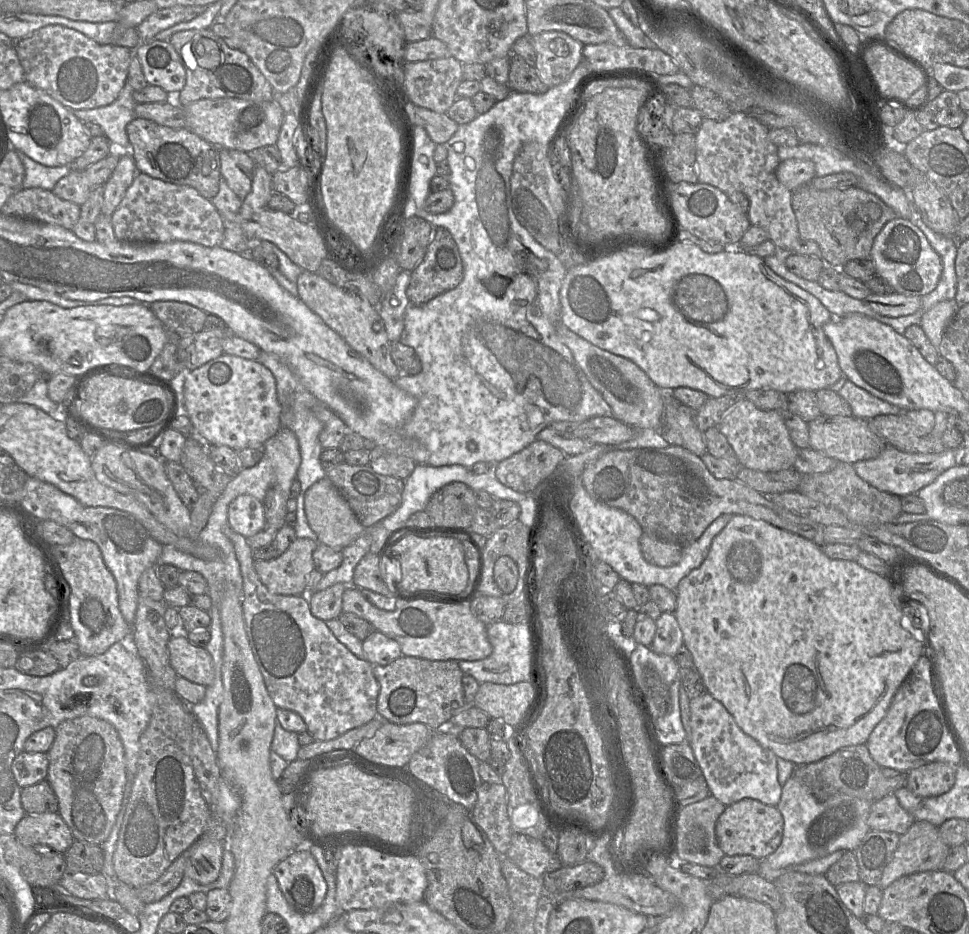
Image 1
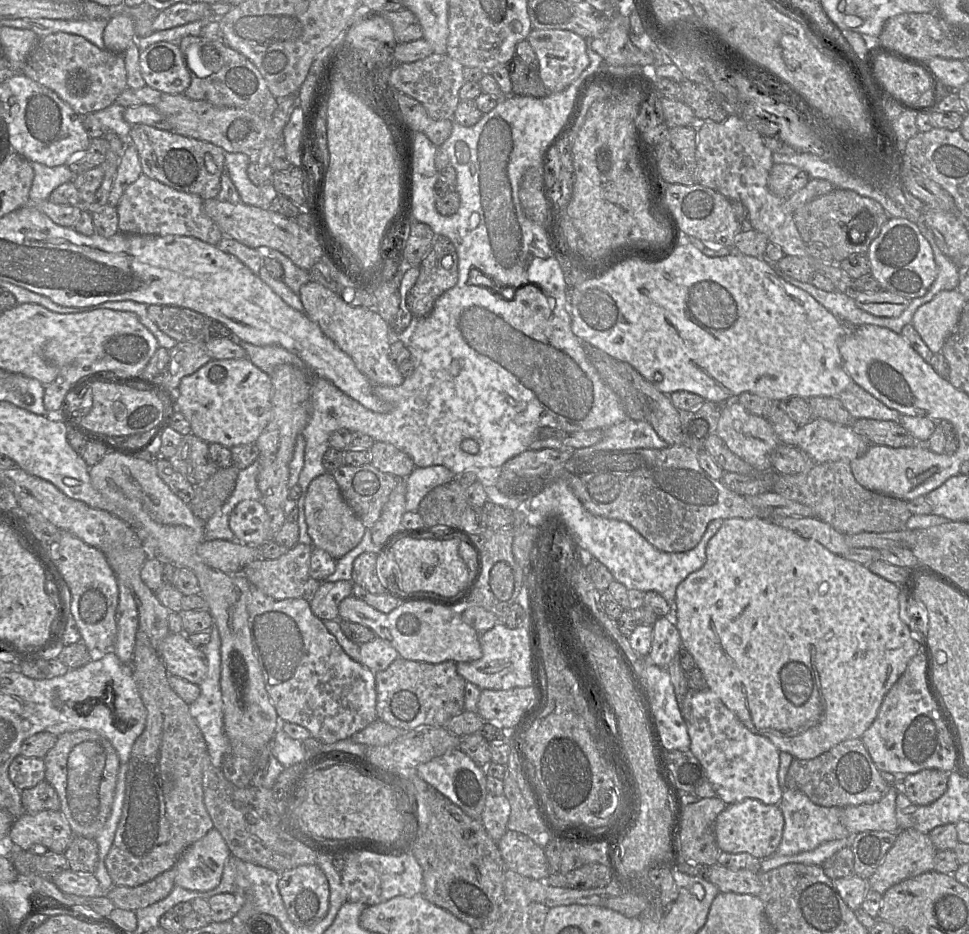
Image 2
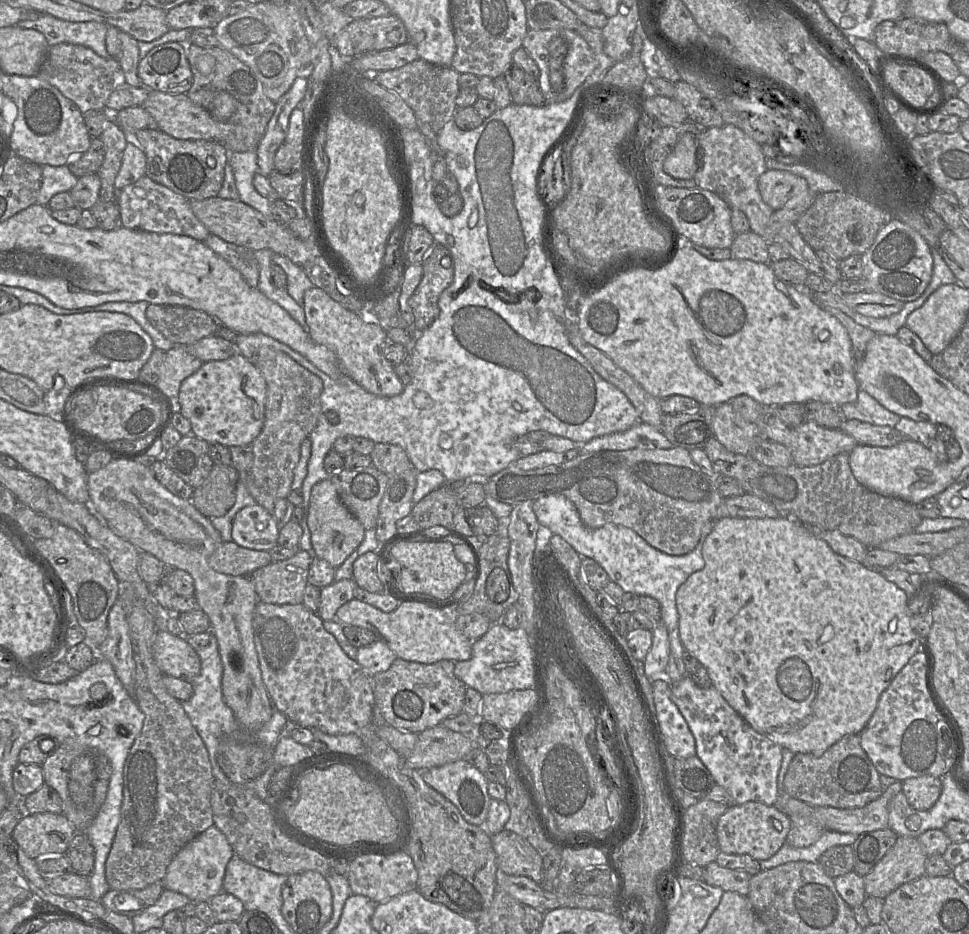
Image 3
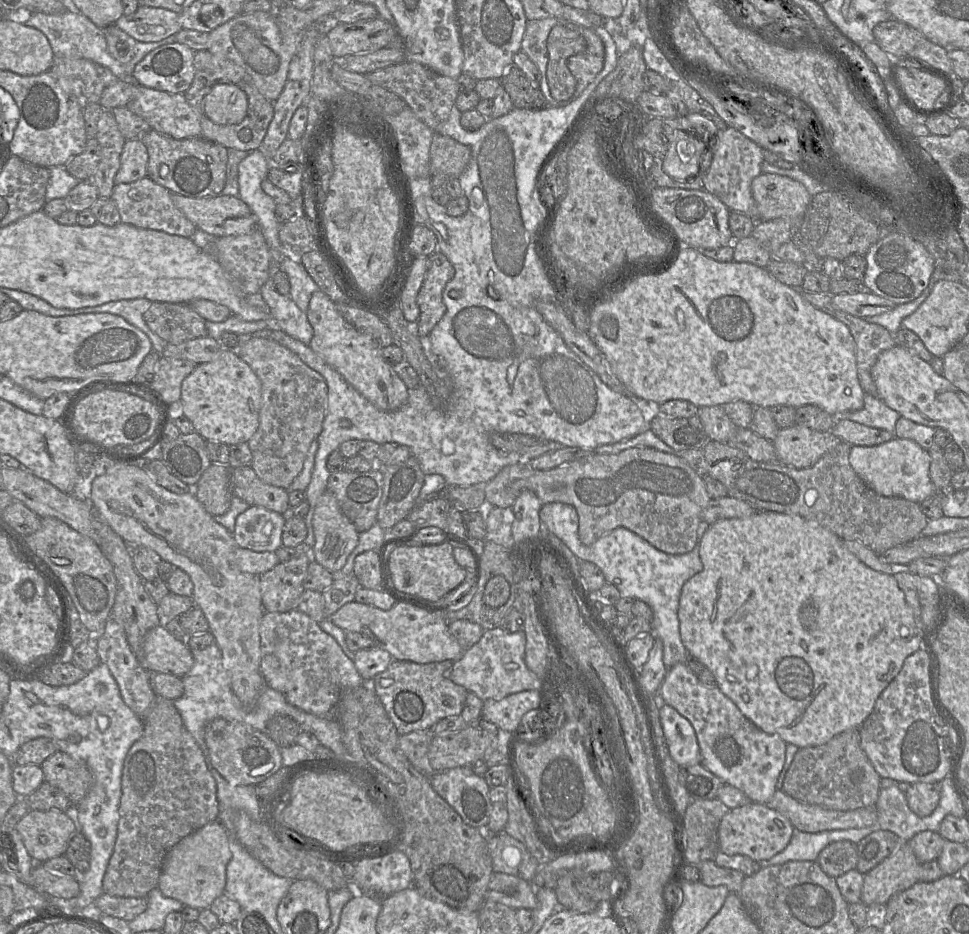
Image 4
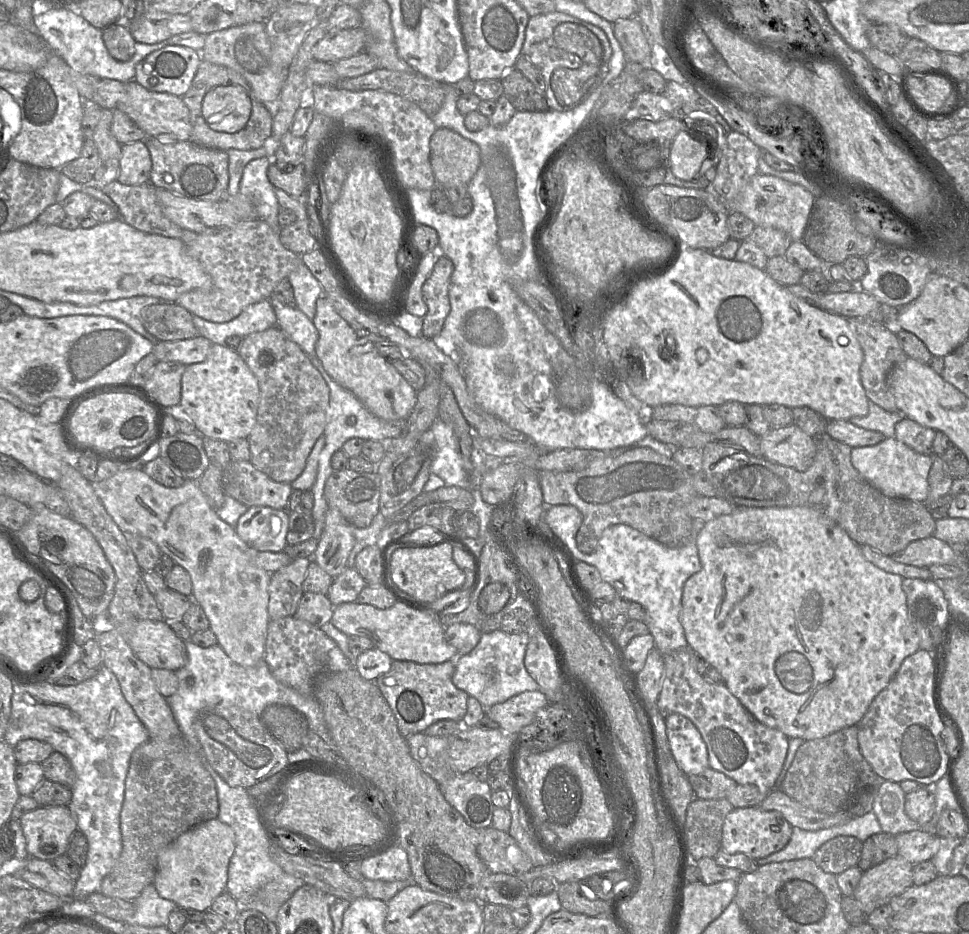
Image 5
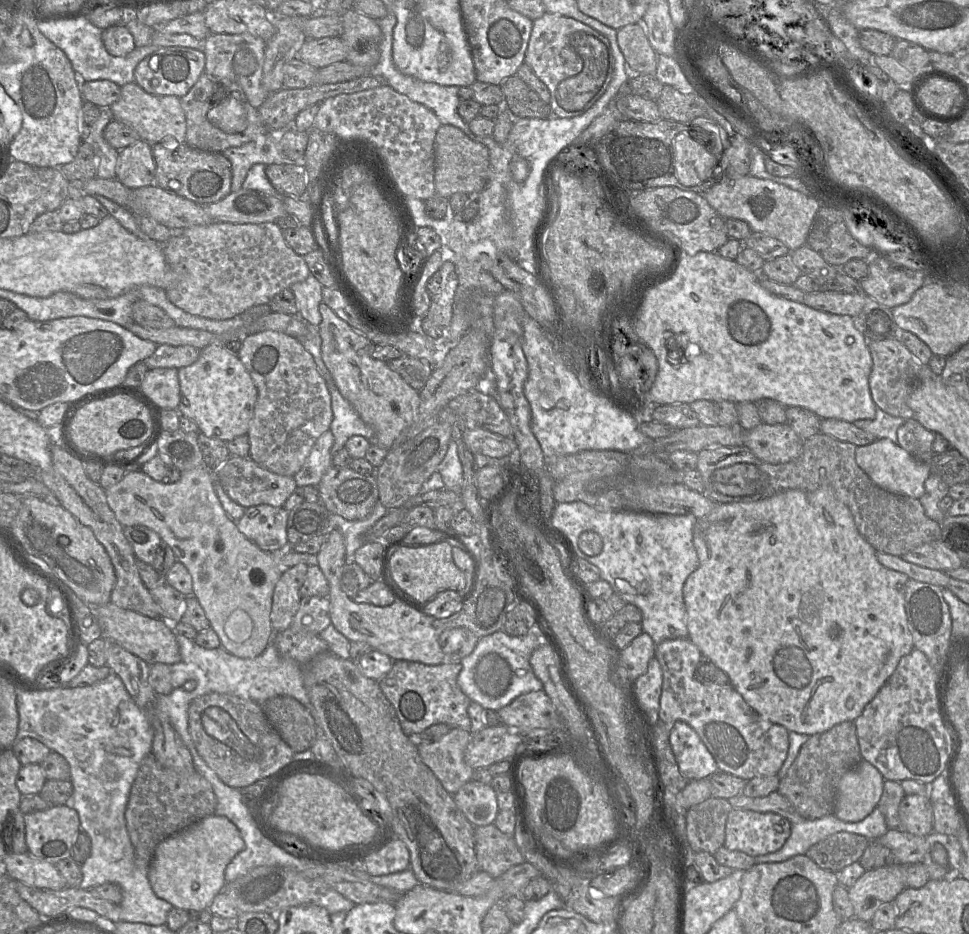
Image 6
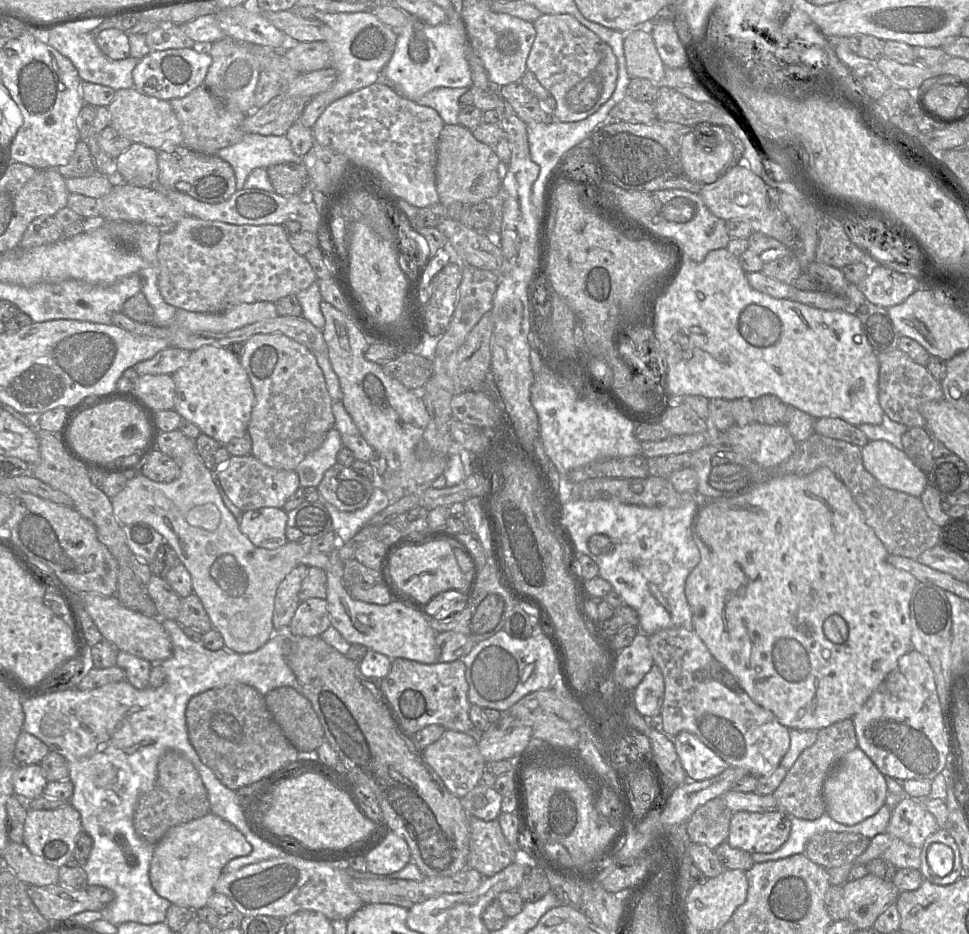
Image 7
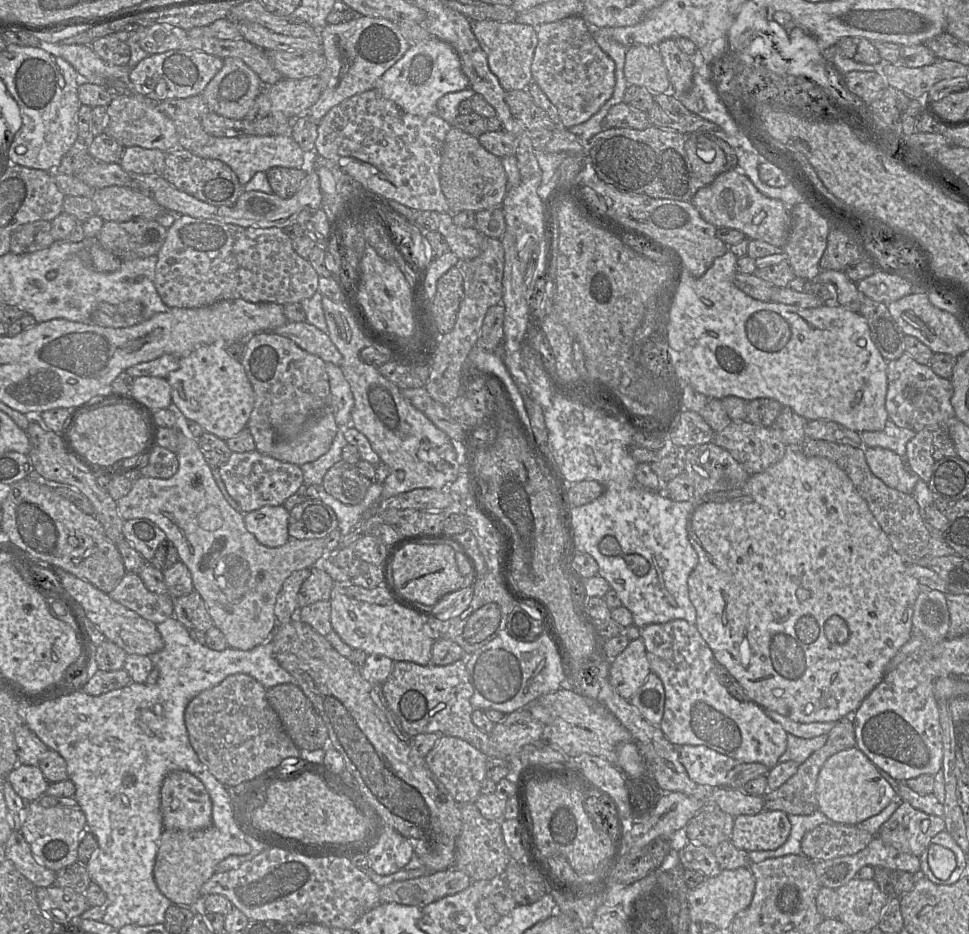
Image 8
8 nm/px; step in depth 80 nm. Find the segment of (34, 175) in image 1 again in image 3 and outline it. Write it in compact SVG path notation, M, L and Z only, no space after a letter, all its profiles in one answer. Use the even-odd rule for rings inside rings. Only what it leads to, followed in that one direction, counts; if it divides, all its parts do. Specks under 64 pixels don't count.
M67 164L40 166L42 169L42 182L36 204L47 206L55 194L70 191L78 181L78 178L70 172Z

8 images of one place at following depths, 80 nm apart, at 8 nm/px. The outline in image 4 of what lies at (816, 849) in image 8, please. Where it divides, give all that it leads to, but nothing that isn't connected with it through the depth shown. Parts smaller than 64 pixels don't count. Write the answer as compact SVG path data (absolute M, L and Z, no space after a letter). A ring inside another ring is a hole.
M842 840L828 844L817 858L817 863L827 875L837 878L849 870L856 869L856 844Z

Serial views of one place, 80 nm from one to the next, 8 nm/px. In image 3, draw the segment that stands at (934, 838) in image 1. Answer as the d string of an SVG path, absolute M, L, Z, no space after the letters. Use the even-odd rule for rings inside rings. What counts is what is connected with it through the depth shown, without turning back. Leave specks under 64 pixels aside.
M899 836L894 846L863 877L866 896L884 899L902 884L926 875L927 859L917 838Z

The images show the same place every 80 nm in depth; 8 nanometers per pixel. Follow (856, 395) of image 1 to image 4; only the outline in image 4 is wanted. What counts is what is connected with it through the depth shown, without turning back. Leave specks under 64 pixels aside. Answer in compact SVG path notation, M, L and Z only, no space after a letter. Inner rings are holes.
M864 395L864 406L861 410L845 412L842 419L847 419L868 427L883 429L894 433L897 420L902 417L898 412L888 407L880 398Z

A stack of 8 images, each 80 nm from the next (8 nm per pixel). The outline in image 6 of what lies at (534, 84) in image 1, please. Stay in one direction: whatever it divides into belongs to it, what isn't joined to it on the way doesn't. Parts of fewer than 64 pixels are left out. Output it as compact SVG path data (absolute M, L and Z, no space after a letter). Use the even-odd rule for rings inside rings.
M517 74L505 79L501 84L506 106L516 118L546 119L552 116L551 108Z

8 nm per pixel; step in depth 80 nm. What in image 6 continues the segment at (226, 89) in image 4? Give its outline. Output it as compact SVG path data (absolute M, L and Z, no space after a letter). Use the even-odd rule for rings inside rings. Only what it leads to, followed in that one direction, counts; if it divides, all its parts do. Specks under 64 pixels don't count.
M227 97L213 105L207 113L207 119L228 134L241 132L247 126L244 106L234 97Z

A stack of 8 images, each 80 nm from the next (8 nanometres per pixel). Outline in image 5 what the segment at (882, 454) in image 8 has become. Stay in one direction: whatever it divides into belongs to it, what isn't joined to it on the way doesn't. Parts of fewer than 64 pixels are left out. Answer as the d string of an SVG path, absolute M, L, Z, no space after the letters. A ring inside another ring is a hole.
M893 437L874 446L852 448L851 463L862 478L885 496L924 503L929 494L927 478L933 456L917 453Z

